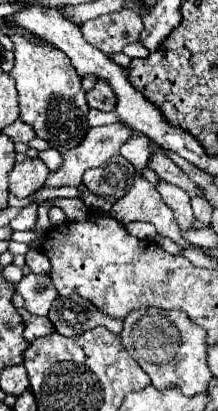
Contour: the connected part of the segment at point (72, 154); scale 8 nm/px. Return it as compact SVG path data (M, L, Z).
M117 122L111 126L89 128L81 144L63 152L63 164L59 170L53 170L47 180L45 188L61 188L61 186L79 186L81 176L89 168L101 166L113 154L117 154L119 146L129 138L131 128Z

